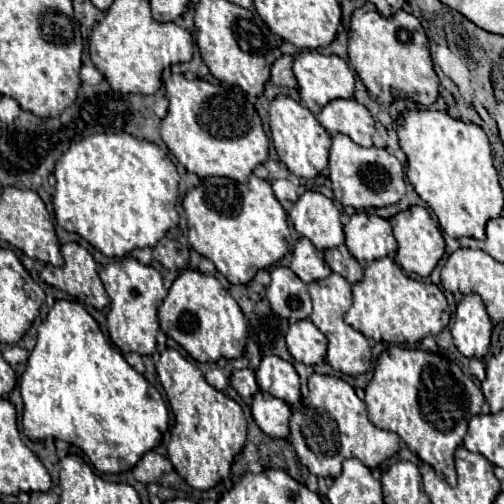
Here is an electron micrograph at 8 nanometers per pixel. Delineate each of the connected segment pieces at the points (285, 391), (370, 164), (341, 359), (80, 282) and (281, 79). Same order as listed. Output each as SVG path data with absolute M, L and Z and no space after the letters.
M264 356L258 370L256 382L262 392L268 392L290 406L300 406L300 376L294 366L278 356Z
M336 134L332 138L328 170L330 170L330 180L332 180L332 190L336 200L356 210L390 206L402 200L406 194L404 166L398 162L396 156L388 154L384 148L376 148L376 146L364 148L352 142L344 134Z
M332 272L328 278L314 280L312 284L308 284L308 292L312 298L312 306L314 306L310 320L328 338L326 360L330 362L330 366L342 374L348 374L348 376L364 374L370 368L372 352L370 352L370 346L368 346L368 340L364 338L364 334L344 322L344 314L348 312L350 302L352 302L352 286L348 284L348 280L344 280L344 276L340 276L336 272Z
M68 242L62 246L62 258L64 264L58 268L46 264L40 278L50 286L68 292L76 300L86 302L96 310L104 310L110 304L110 298L100 282L92 254L84 246Z
M280 56L274 64L272 64L272 82L278 86L286 86L286 88L296 88L296 76L292 72L292 56Z

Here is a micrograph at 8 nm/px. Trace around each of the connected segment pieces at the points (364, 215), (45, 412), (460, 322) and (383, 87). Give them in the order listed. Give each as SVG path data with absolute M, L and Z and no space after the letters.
M356 212L344 226L346 246L350 254L362 264L370 264L378 258L392 256L396 252L396 240L392 226L386 218L368 212Z
M58 300L48 312L48 318L38 326L36 346L30 352L26 370L20 378L20 392L24 400L24 434L30 440L60 438L74 444L84 450L94 468L100 472L118 474L134 468L148 450L158 446L162 434L168 430L168 410L160 392L106 342L98 322L74 300Z
M468 294L456 308L452 338L456 348L466 358L484 358L490 350L492 322L486 314L484 302L478 294Z
M370 6L354 10L348 56L370 96L378 102L392 102L398 96L408 96L418 100L418 104L432 104L438 96L438 76L432 68L426 32L420 20L404 10L390 18L380 16L378 10Z

